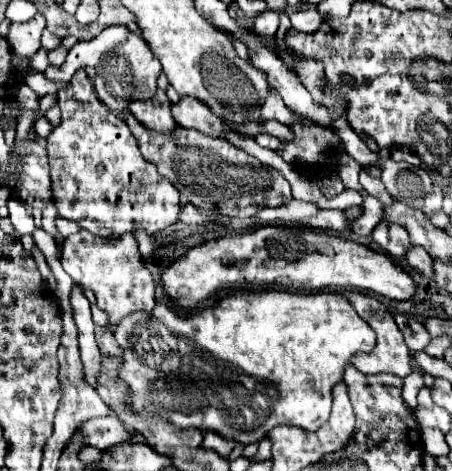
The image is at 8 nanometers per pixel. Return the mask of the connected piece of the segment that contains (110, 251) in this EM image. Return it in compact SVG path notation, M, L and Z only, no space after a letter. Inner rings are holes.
M82 229L76 234L76 241L75 235L69 235L65 239L61 263L75 283L85 285L95 293L97 307L107 313L109 325L117 325L123 317L135 311L151 313L155 307L155 281L145 269L141 255L137 253L137 241L131 233L125 233L119 239L96 239L89 231ZM74 243L76 250L73 265Z

